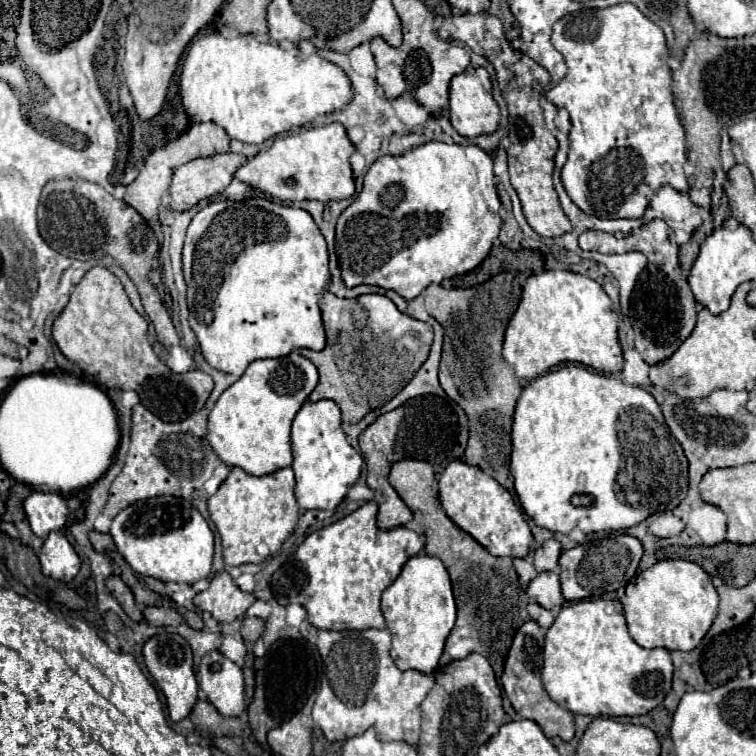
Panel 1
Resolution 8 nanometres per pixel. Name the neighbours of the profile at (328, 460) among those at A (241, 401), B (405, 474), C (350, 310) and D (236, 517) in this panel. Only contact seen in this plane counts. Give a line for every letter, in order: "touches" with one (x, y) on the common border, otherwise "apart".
A: touches (290, 431)
B: apart
C: touches (334, 402)
D: touches (294, 487)

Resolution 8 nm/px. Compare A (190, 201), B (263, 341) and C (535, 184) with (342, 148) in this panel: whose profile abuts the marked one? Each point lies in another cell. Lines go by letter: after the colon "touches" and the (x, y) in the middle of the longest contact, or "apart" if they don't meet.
A: touches (238, 168)
B: touches (274, 199)
C: apart

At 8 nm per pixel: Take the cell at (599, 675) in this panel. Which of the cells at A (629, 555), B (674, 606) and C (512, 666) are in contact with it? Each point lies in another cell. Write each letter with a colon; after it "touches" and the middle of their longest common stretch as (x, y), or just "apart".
A: touches (583, 598)
B: touches (633, 638)
C: touches (542, 683)

